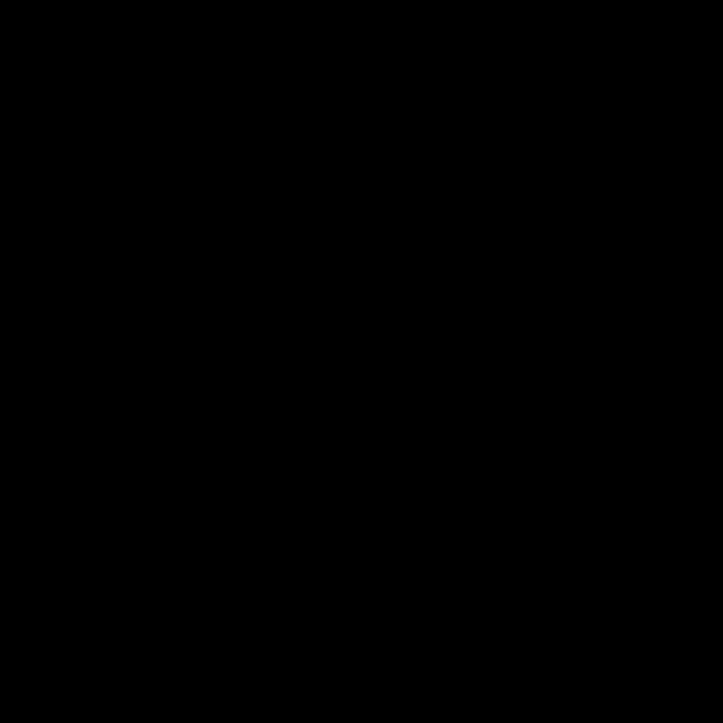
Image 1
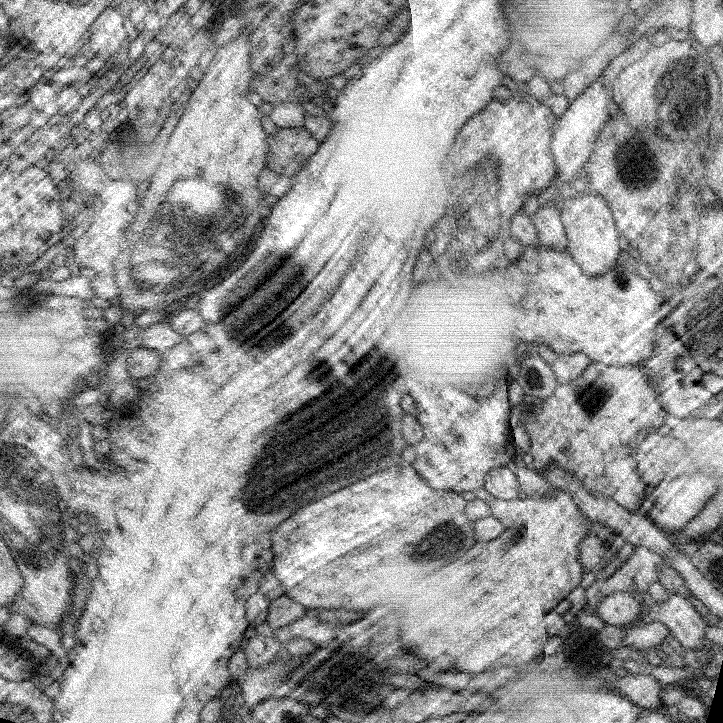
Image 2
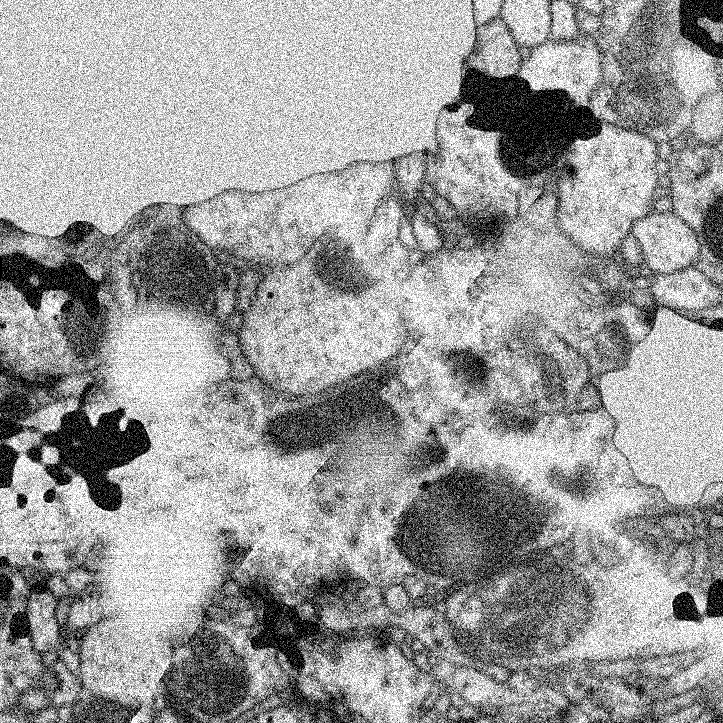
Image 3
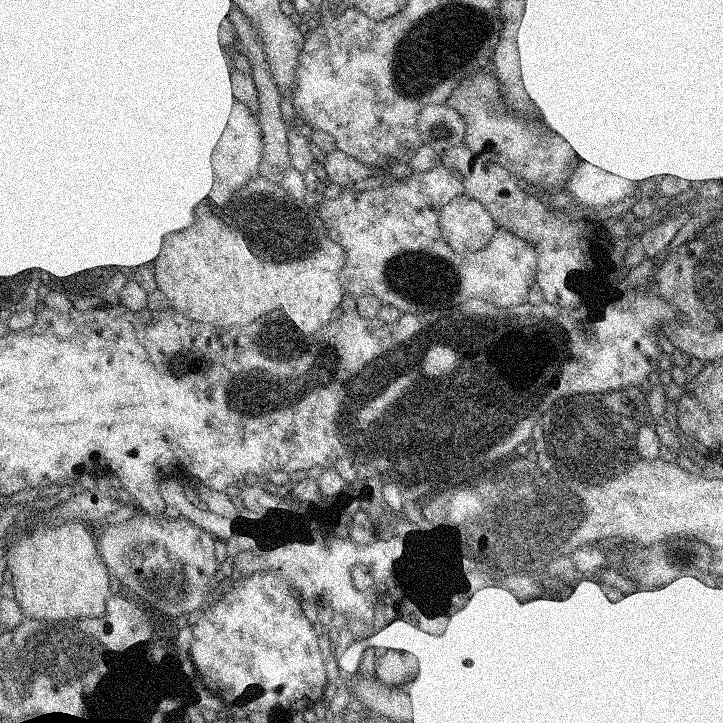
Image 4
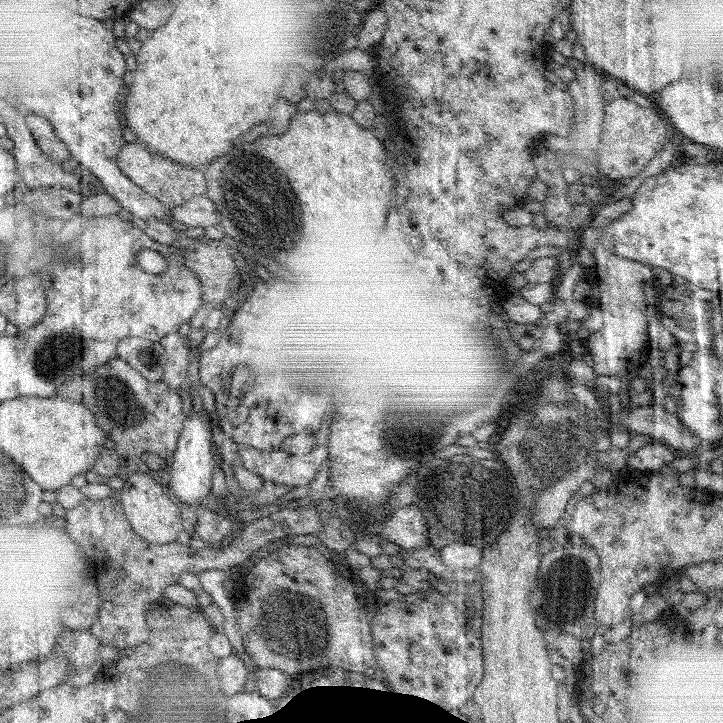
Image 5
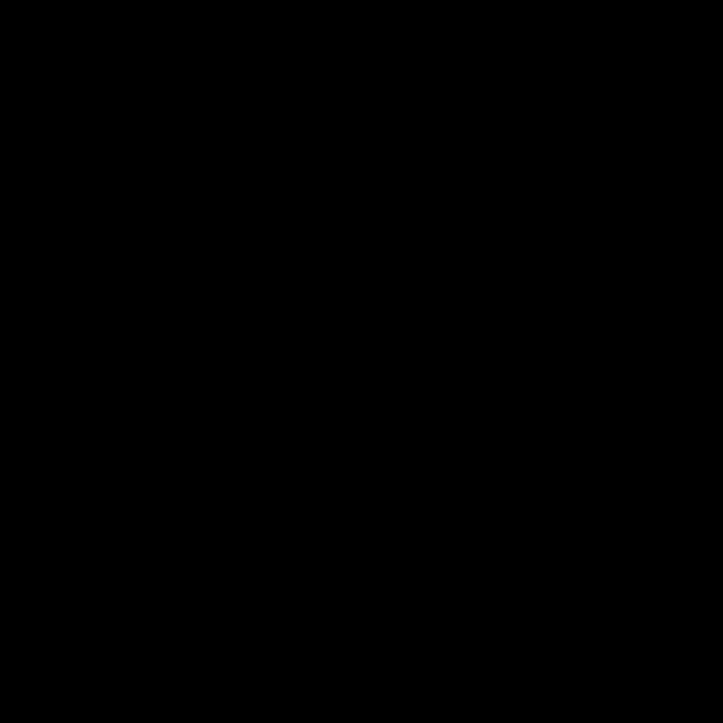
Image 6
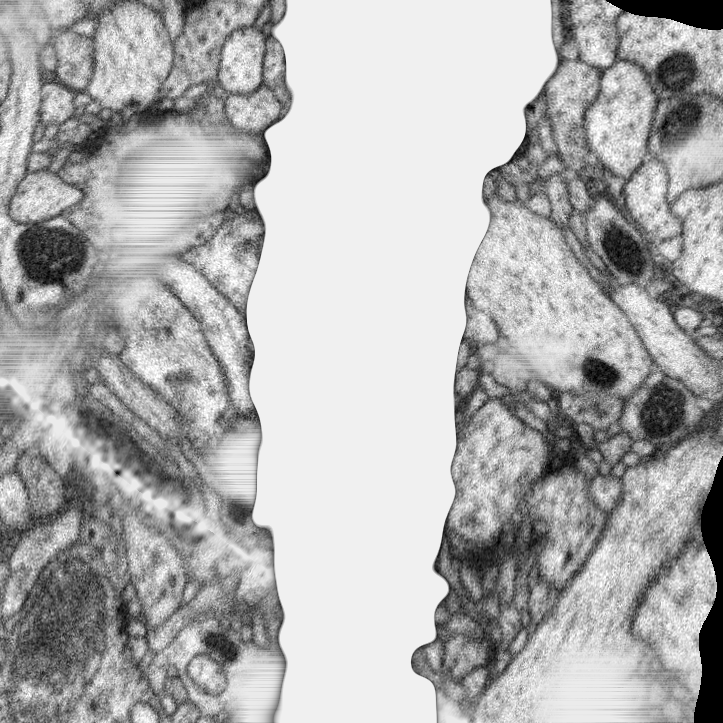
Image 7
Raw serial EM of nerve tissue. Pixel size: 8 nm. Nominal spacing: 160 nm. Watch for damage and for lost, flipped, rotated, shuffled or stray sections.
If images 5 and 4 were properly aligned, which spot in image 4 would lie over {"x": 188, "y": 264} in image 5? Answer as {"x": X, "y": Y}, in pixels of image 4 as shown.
{"x": 338, "y": 155}

